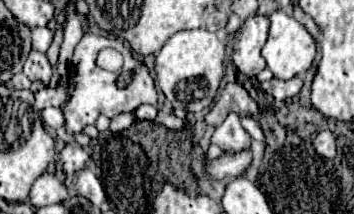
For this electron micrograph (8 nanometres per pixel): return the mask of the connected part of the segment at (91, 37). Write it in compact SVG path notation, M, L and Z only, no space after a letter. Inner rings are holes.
M85 33L83 39L75 47L75 55L73 55L71 67L73 67L73 93L71 93L71 97L69 97L67 105L65 105L65 119L67 119L67 129L73 131L73 133L81 131L85 125L95 123L95 119L99 115L113 117L113 115L119 115L119 113L125 113L125 111L133 113L143 103L151 103L151 105L157 103L153 77L149 75L147 67L139 59L135 59L131 55L129 47L123 41L119 41L119 39L107 39L103 35ZM103 47L113 47L113 49L117 49L123 55L125 63L123 63L119 73L111 73L111 71L99 69L95 65L97 53Z

